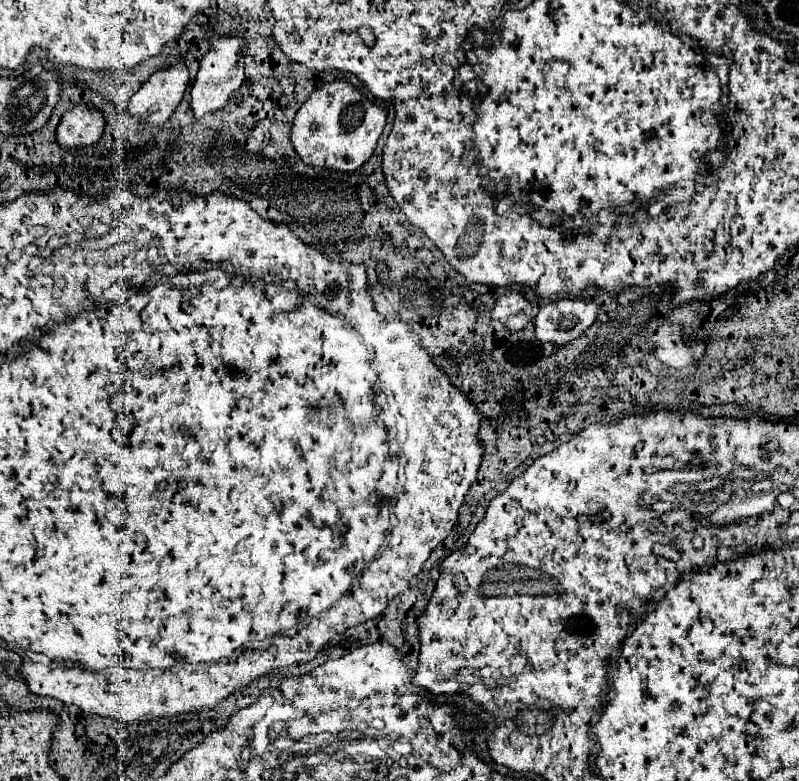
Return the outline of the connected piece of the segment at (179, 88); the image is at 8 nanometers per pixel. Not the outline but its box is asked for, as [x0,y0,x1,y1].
[128,60,190,126]

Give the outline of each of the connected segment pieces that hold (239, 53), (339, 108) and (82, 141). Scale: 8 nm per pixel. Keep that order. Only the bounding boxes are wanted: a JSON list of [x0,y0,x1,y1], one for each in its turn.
[[190,34,246,118],[292,82,386,172],[58,104,106,148]]

